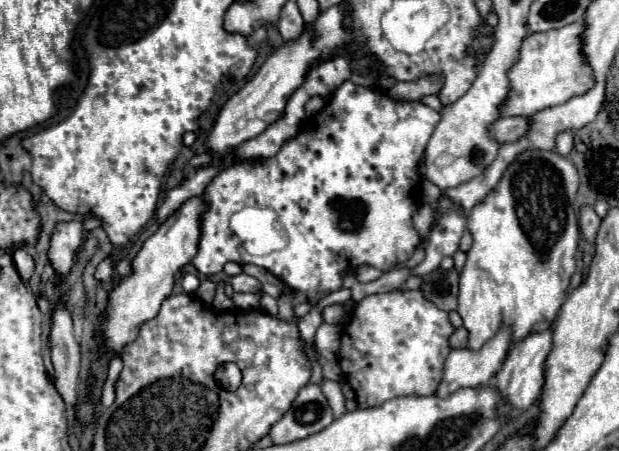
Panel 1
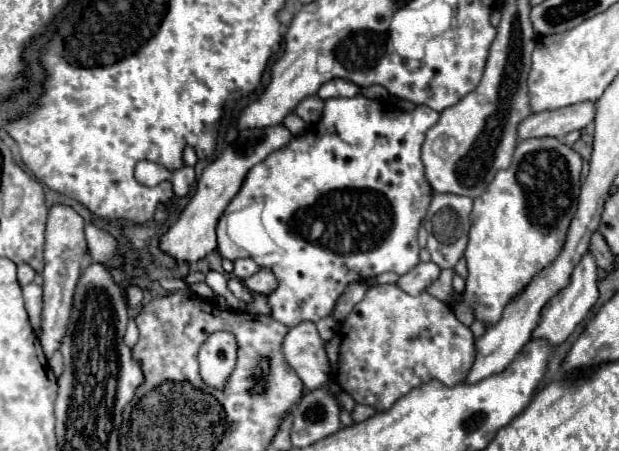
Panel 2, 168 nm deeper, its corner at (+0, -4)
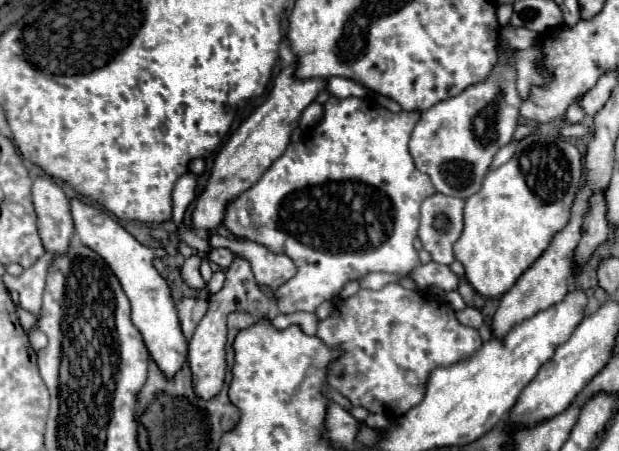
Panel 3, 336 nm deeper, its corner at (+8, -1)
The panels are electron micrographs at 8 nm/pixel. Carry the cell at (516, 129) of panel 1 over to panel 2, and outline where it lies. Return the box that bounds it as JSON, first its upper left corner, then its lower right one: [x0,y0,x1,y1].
[519,102,593,140]

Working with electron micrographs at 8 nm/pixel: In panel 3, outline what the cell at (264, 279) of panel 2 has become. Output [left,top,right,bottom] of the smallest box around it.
[207,233,295,289]

